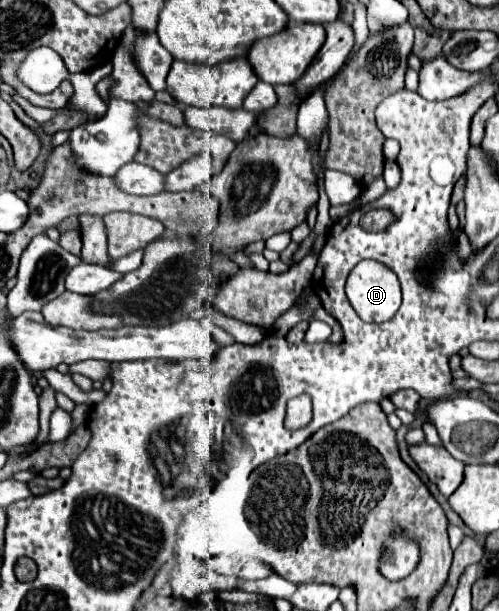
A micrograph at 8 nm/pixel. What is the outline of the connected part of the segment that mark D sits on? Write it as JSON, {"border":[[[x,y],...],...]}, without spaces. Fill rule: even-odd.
{"border":[[[361,260],[351,270],[345,290],[351,306],[365,322],[385,322],[393,318],[393,314],[399,310],[399,304],[401,304],[401,288],[399,288],[397,276],[393,274],[393,270],[389,270],[387,266],[375,260]]]}

